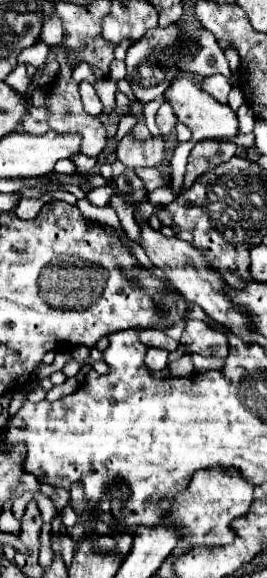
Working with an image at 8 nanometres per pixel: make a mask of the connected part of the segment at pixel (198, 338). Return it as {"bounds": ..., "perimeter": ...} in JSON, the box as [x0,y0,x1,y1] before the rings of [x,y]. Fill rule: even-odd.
{"bounds":[178,320,228,356],"perimeter":[[[188,320],[178,340],[180,354],[202,354],[202,356],[228,356],[228,338],[220,332],[214,332],[200,320]]]}

